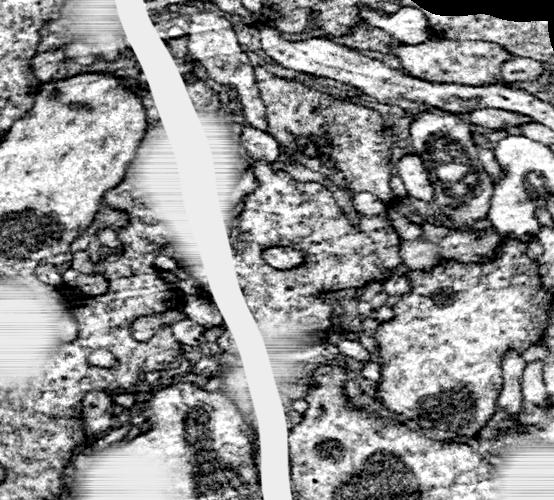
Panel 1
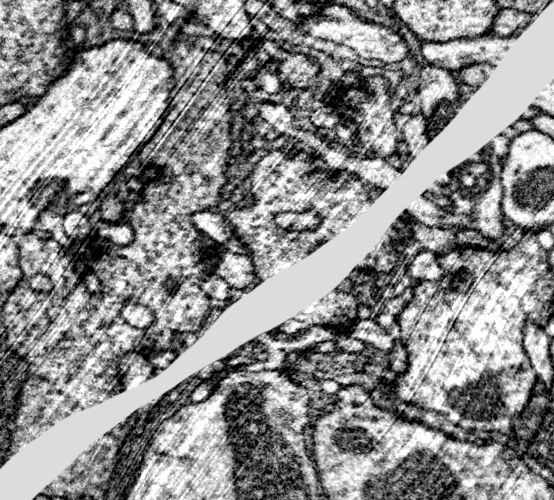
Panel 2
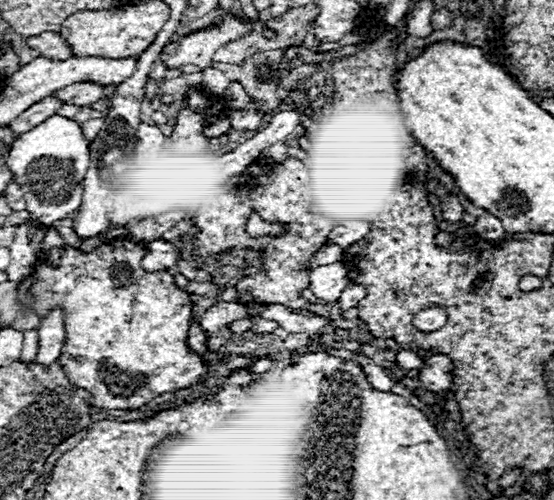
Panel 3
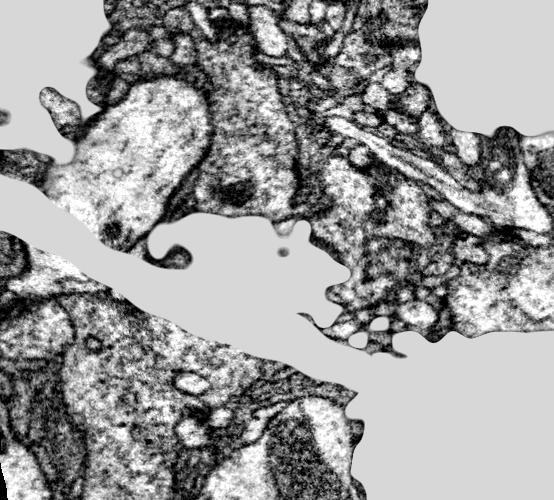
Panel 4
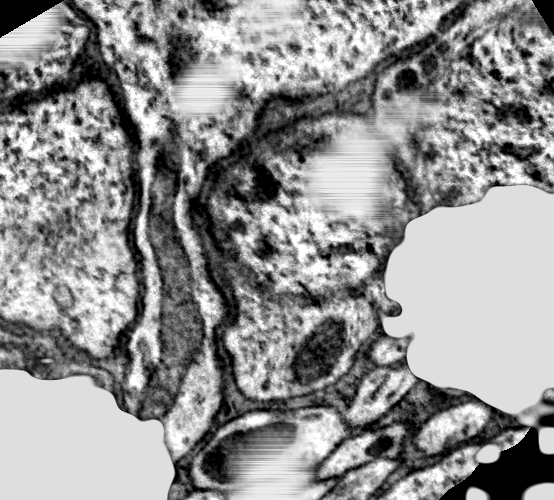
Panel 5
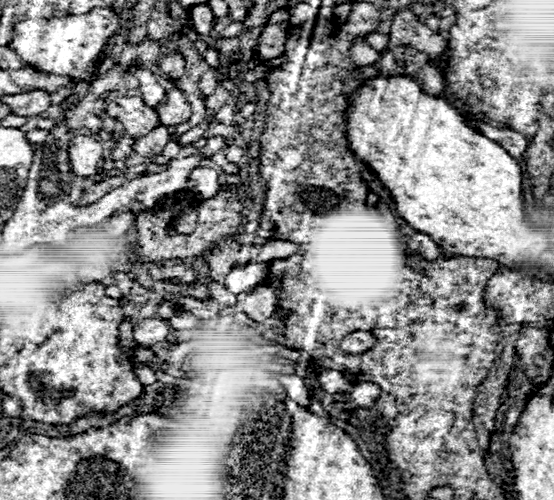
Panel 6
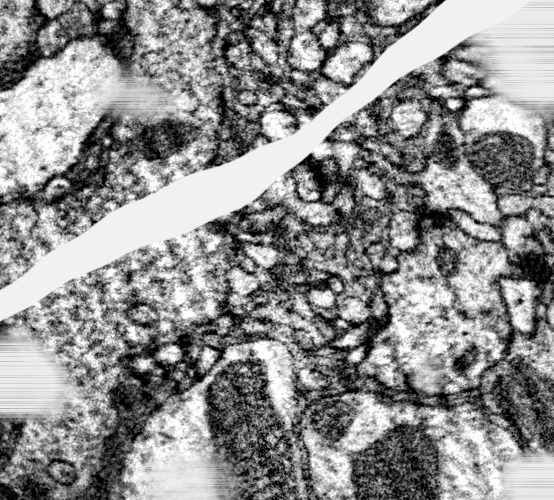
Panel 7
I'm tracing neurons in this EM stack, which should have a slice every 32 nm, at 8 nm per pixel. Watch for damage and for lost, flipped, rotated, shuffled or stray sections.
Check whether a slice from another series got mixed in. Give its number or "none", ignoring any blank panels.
5

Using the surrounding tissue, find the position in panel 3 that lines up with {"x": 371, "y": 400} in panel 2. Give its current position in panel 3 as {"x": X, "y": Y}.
{"x": 223, "y": 381}

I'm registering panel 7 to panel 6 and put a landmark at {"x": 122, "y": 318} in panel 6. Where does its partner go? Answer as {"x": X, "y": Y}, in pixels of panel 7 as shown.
{"x": 383, "y": 296}

